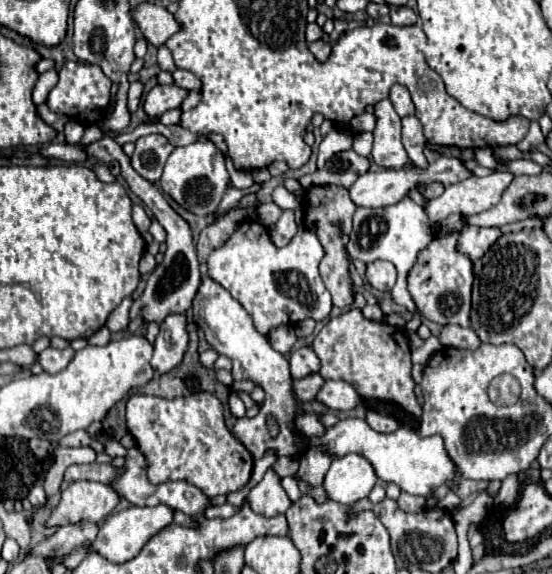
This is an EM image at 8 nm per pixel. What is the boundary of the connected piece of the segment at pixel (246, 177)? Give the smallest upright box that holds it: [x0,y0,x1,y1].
[223,154,254,189]

